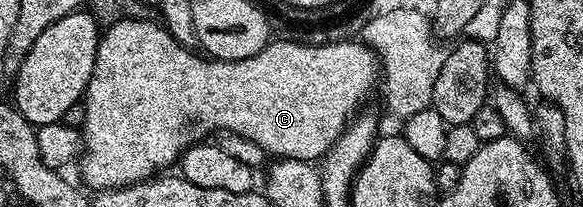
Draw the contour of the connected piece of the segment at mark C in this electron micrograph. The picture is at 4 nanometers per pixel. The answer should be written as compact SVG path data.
M131 18L128 20L118 20L101 33L98 41L92 78L88 82L84 103L80 108L80 113L82 112L82 124L80 123L82 147L80 162L82 160L83 180L81 183L87 189L113 190L115 188L127 188L130 184L141 184L143 180L151 179L159 170L169 169L166 167L173 160L175 163L182 153L192 145L205 141L207 138L221 132L242 135L244 138L250 139L257 144L257 146L262 147L267 154L274 158L305 160L307 162L321 161L326 153L329 152L330 147L338 141L340 134L346 129L346 125L350 123L355 113L363 107L361 104L365 102L366 95L373 90L374 83L377 85L380 80L380 60L378 56L374 49L367 47L366 44L359 42L357 39L328 45L306 45L275 39L256 54L252 54L252 58L244 58L243 60L215 60L186 48L176 38L172 38L172 34L167 32L161 23L156 22L156 24L153 24L152 21L146 19Z

